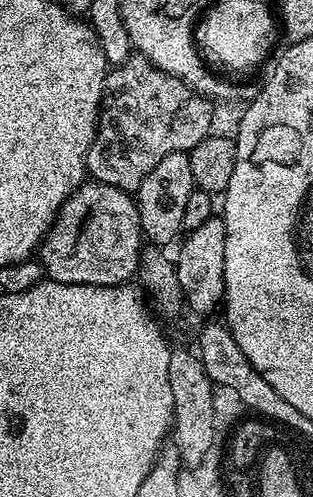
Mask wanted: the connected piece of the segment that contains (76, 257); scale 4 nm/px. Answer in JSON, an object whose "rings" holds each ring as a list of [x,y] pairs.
{"rings":[[[85,182],[64,201],[55,222],[40,242],[38,259],[49,280],[57,280],[63,284],[114,286],[129,283],[139,273],[140,249],[145,244],[133,193],[118,190],[118,186]]]}

